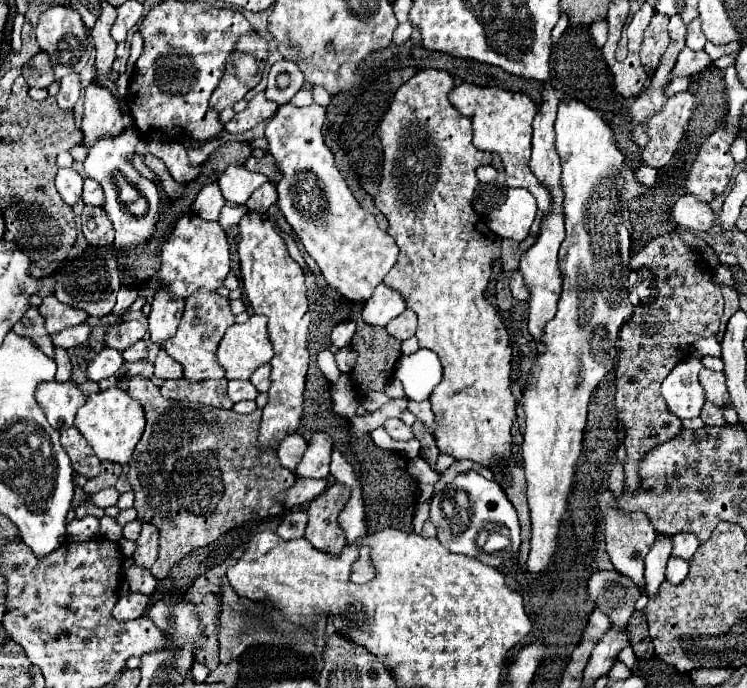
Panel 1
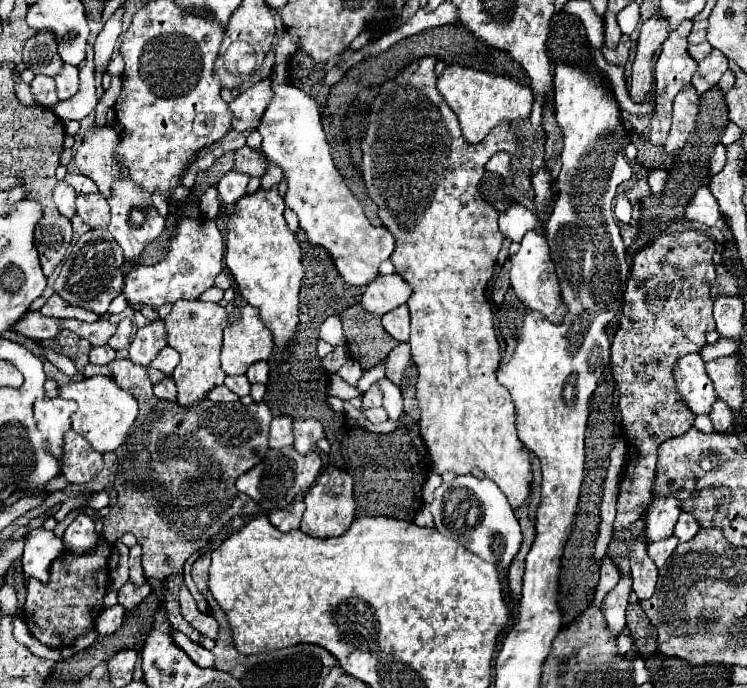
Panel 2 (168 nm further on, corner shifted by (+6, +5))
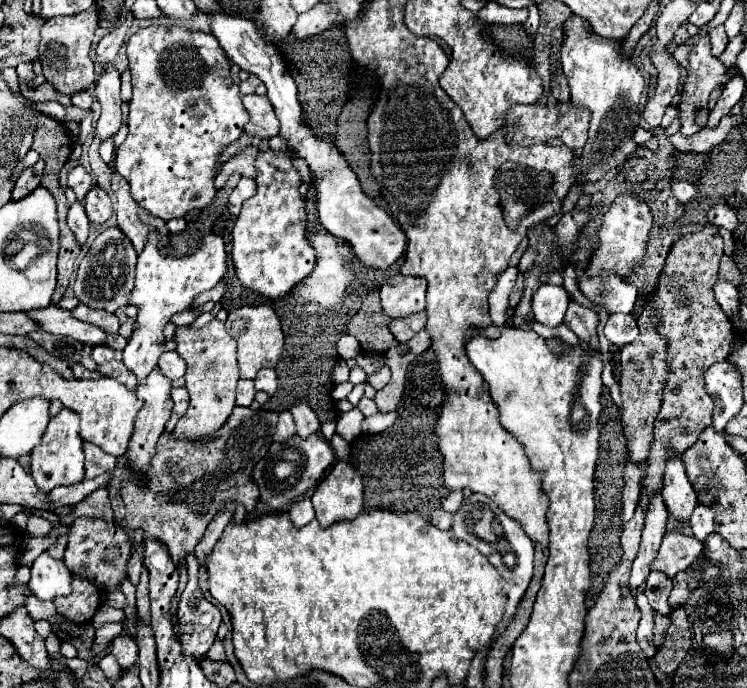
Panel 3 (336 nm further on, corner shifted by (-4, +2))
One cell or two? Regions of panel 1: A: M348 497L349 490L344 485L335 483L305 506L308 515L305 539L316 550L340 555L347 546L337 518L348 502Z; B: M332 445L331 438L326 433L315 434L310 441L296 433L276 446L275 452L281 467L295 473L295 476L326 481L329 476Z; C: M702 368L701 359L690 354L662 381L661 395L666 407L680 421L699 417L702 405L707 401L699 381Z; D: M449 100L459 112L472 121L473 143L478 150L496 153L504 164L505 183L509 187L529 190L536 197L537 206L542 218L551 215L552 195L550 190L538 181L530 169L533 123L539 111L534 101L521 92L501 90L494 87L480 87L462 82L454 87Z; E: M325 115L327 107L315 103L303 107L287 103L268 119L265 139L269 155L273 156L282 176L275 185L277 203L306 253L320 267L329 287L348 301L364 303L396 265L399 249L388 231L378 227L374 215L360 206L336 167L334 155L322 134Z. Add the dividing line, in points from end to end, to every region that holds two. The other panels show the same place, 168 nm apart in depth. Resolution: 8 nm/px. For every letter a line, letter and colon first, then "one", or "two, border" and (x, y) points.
A: one
B: two, border (307, 441), (306, 450), (294, 468), (295, 472)
C: one
D: one
E: one

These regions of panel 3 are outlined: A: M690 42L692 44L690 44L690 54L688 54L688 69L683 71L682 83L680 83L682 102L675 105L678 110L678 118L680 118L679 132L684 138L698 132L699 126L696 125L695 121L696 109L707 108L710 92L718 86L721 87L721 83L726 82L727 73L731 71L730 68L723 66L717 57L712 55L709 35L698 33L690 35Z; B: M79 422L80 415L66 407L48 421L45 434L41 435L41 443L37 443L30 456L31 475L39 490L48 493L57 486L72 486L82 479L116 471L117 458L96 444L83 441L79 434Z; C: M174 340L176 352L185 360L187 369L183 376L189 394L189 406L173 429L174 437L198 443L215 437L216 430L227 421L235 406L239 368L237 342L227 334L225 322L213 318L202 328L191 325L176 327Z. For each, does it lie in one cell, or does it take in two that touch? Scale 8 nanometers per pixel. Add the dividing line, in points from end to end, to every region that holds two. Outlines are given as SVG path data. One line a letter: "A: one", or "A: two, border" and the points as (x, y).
A: one
B: two, border (83, 441), (84, 460), (85, 478)
C: one

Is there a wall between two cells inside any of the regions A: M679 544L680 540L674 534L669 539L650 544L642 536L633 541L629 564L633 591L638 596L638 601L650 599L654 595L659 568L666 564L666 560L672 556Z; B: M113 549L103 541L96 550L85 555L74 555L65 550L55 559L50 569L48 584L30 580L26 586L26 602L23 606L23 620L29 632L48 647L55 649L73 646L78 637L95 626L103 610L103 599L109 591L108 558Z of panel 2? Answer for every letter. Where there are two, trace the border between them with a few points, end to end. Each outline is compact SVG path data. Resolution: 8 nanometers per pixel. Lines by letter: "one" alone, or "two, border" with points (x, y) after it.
A: two, border (647, 544), (647, 555), (658, 568)
B: one

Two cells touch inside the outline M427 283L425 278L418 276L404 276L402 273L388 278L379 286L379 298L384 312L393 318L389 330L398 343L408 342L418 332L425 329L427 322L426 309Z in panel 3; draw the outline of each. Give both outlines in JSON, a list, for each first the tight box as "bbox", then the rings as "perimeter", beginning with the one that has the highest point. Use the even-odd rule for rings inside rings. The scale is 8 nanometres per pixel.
[{"bbox":[379,273,426,319],"perimeter":[[[402,273],[391,276],[379,286],[381,306],[393,319],[425,311],[426,294],[425,278],[404,276]]]},{"bbox":[389,311,427,343],"perimeter":[[[425,311],[410,314],[402,318],[392,319],[390,321],[389,330],[398,343],[408,342],[414,338],[418,332],[425,329],[427,322],[427,314]]]}]

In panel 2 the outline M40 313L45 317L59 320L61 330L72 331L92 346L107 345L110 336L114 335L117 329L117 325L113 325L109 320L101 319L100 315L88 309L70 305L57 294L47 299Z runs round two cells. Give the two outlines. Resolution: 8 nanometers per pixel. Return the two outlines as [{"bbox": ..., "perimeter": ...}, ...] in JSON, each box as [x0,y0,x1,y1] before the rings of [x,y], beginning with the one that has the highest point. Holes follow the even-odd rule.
[{"bbox":[40,294,101,323],"perimeter":[[[53,294],[47,299],[45,305],[40,309],[40,313],[45,317],[53,317],[56,320],[70,318],[89,323],[96,322],[101,318],[100,315],[88,309],[68,304],[66,299],[62,299],[57,294]]]},{"bbox":[60,319,117,346],"perimeter":[[[60,319],[61,330],[72,331],[79,338],[86,339],[92,346],[107,345],[110,336],[114,335],[117,325],[109,320],[98,319],[96,322],[82,322],[76,319]]]}]

